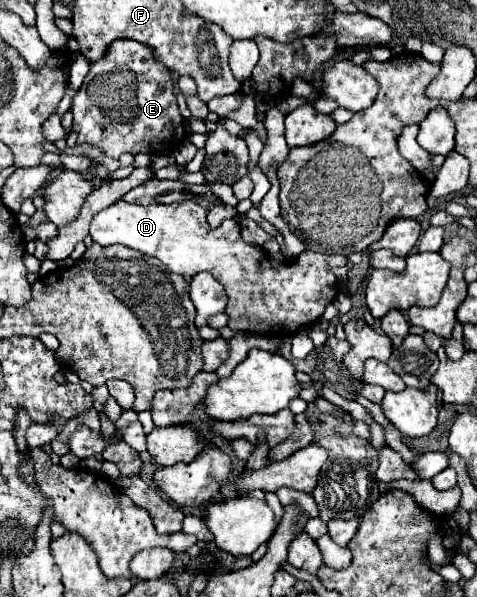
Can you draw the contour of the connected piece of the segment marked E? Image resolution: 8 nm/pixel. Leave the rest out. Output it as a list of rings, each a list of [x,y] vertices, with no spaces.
[[[118,40],[110,46],[106,56],[98,62],[92,62],[90,74],[84,78],[78,94],[72,102],[74,114],[74,128],[78,130],[78,144],[88,142],[102,148],[108,156],[120,158],[124,152],[158,152],[162,148],[174,148],[186,138],[184,118],[180,116],[176,96],[174,96],[174,82],[172,72],[156,60],[154,50],[150,46],[142,46],[140,42]]]

